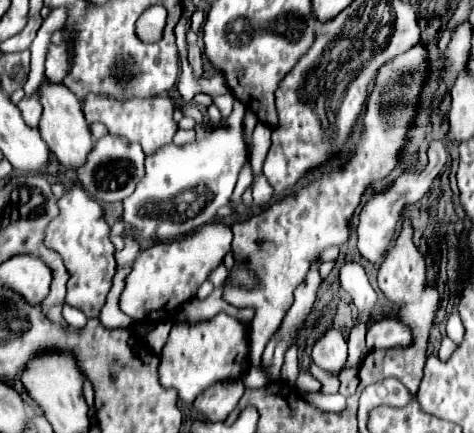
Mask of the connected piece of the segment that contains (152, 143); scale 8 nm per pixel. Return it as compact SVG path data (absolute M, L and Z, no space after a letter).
M87 94L83 98L83 114L89 124L101 122L107 126L111 134L125 136L131 142L139 142L145 154L153 154L161 146L173 142L173 136L177 132L177 124L173 122L173 104L171 98L167 96L156 96L140 100L139 98L129 98L125 102L109 96L99 96L99 94Z

